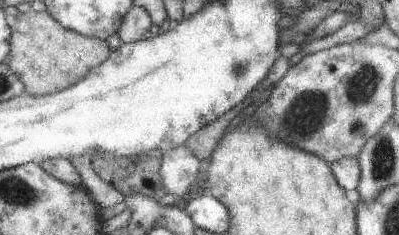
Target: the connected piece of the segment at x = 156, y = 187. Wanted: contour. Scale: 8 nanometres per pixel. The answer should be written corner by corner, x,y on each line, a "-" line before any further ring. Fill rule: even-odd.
159,149
138,153
134,156
113,157
107,154
90,156
97,175
123,197
139,193
159,201
166,193
161,185
161,157

